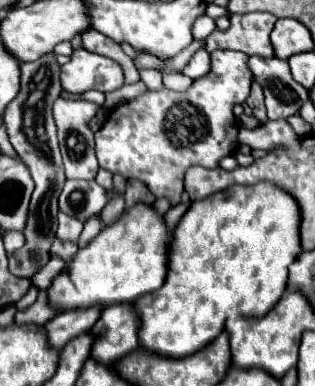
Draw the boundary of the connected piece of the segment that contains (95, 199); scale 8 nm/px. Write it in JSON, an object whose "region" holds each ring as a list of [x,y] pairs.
{"region":[[[67,180],[59,196],[59,210],[69,216],[75,216],[81,222],[85,222],[93,214],[99,214],[105,204],[105,190],[95,180]]]}

